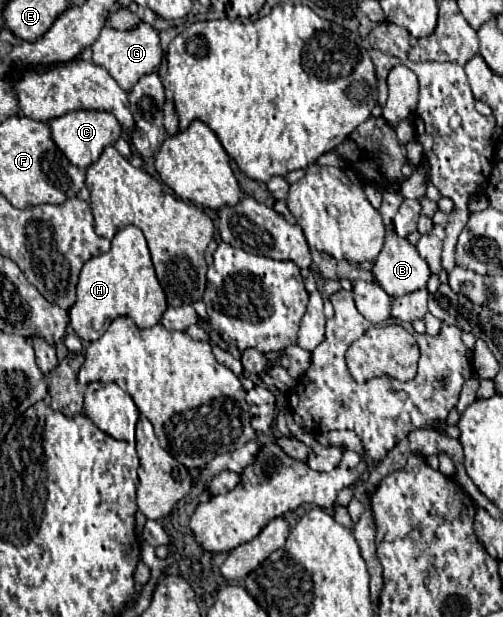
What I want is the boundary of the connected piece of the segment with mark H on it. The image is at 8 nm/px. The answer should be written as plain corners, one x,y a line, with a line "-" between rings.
128,225
116,233
108,253
92,257
90,261
84,263
76,295
78,295
76,303
68,313
70,313
70,325
84,343
100,339
106,327
120,315
130,317
140,329
152,327
160,323
160,317
168,307
164,291
152,267
146,239
142,231
134,225

